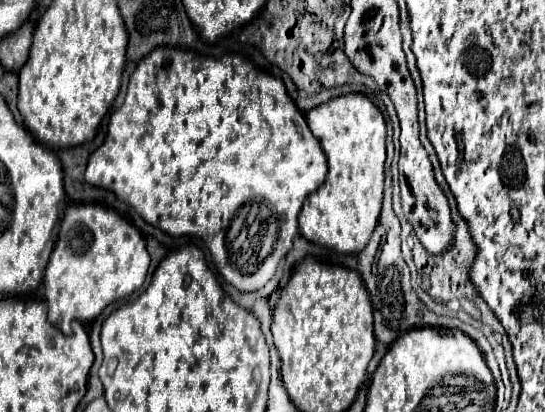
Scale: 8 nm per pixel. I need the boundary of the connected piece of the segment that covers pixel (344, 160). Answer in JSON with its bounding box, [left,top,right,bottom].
[300,95,386,253]

